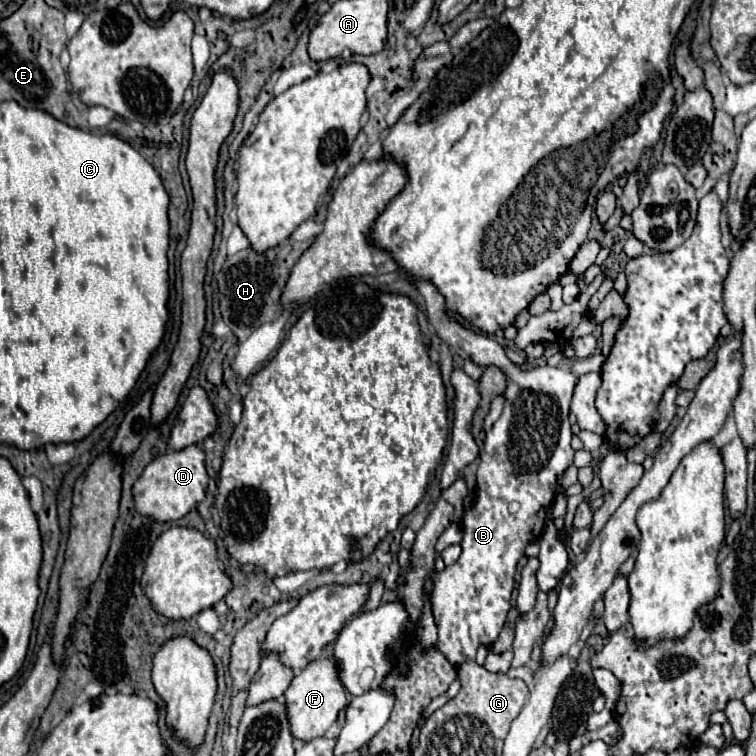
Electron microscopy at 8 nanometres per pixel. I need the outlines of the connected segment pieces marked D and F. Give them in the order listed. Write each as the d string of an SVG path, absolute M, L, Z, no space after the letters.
M197 445L155 457L133 485L135 507L139 509L139 513L157 521L177 521L185 517L193 507L197 507L205 499L209 485L205 461L205 451Z
M333 657L313 659L295 679L291 681L289 689L285 691L285 703L287 713L291 721L291 733L295 739L311 741L315 737L325 735L325 731L335 723L341 709L347 705L347 691L341 683L339 669Z

